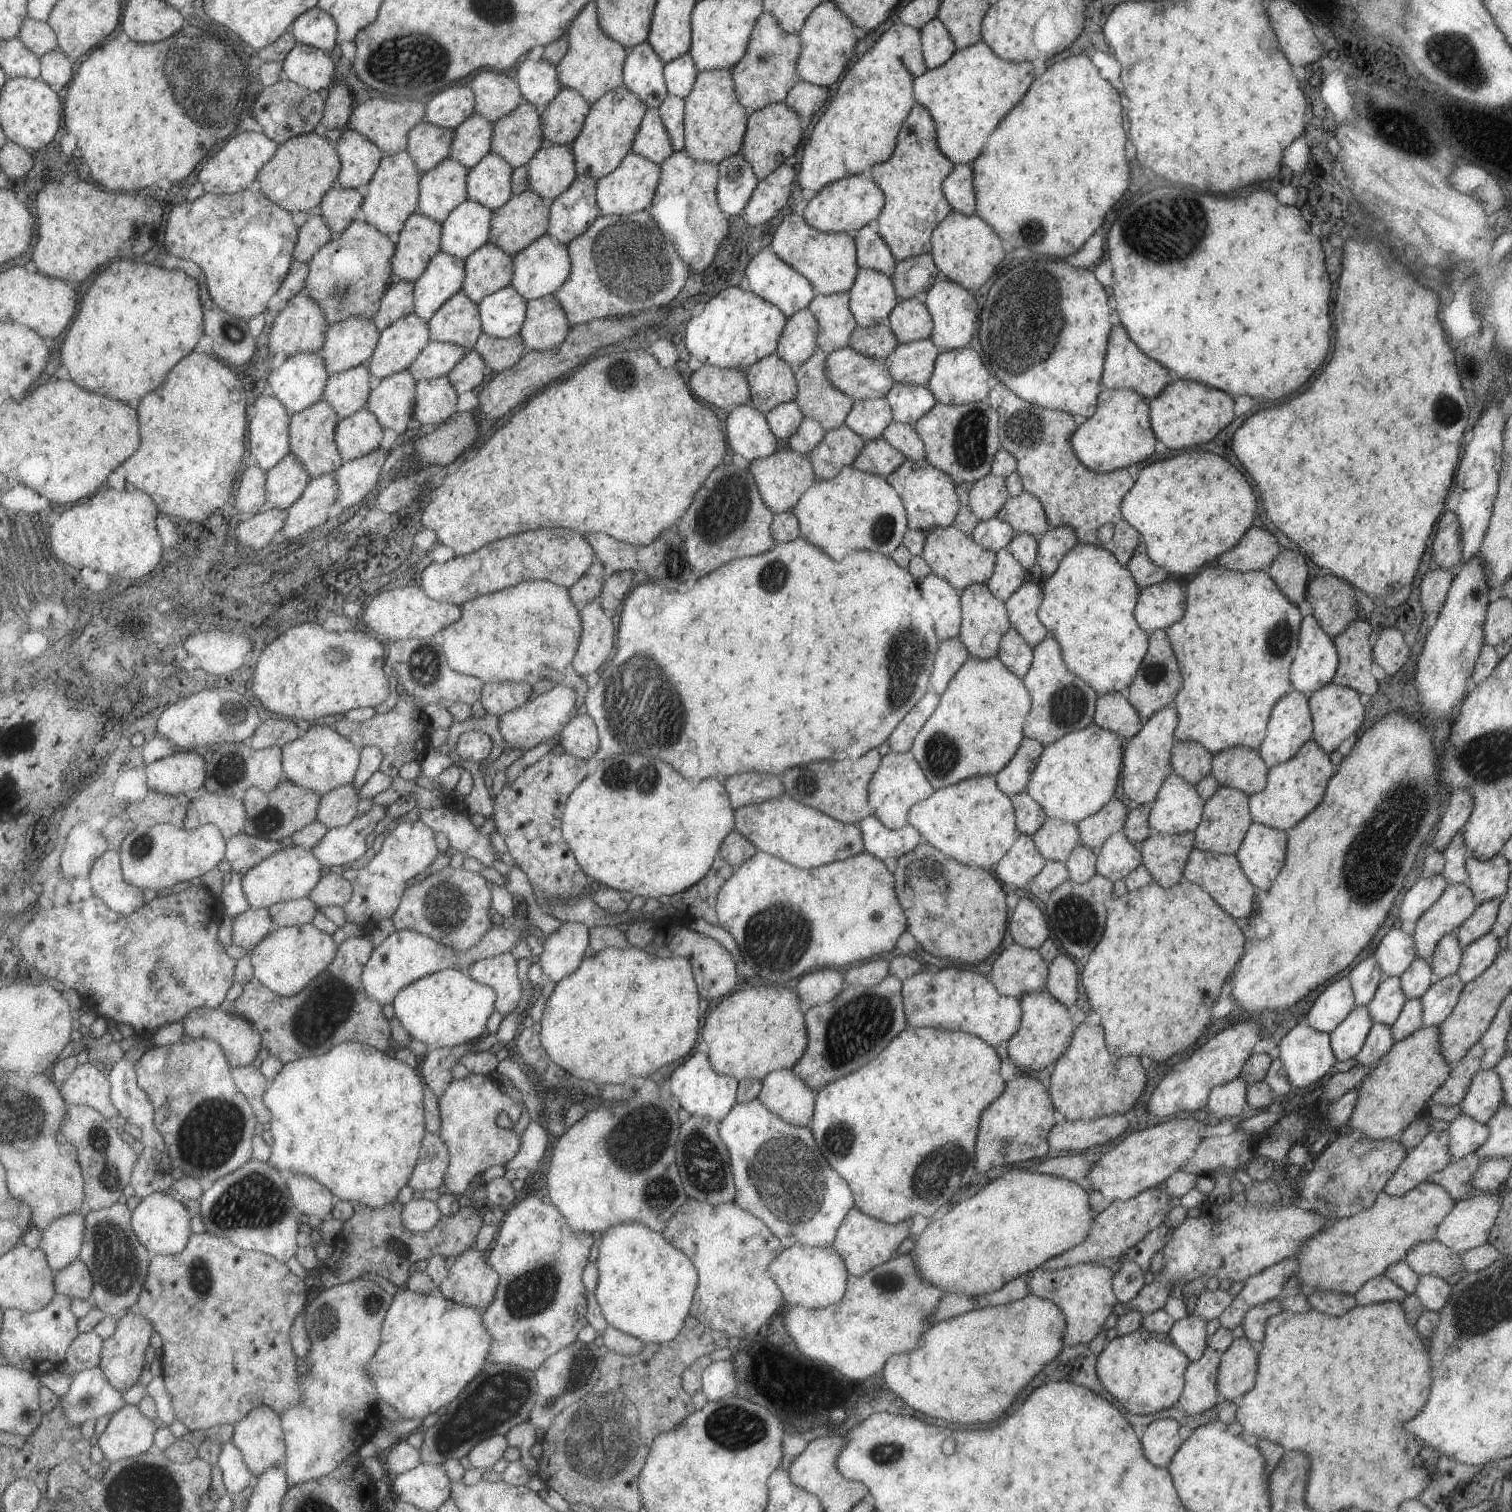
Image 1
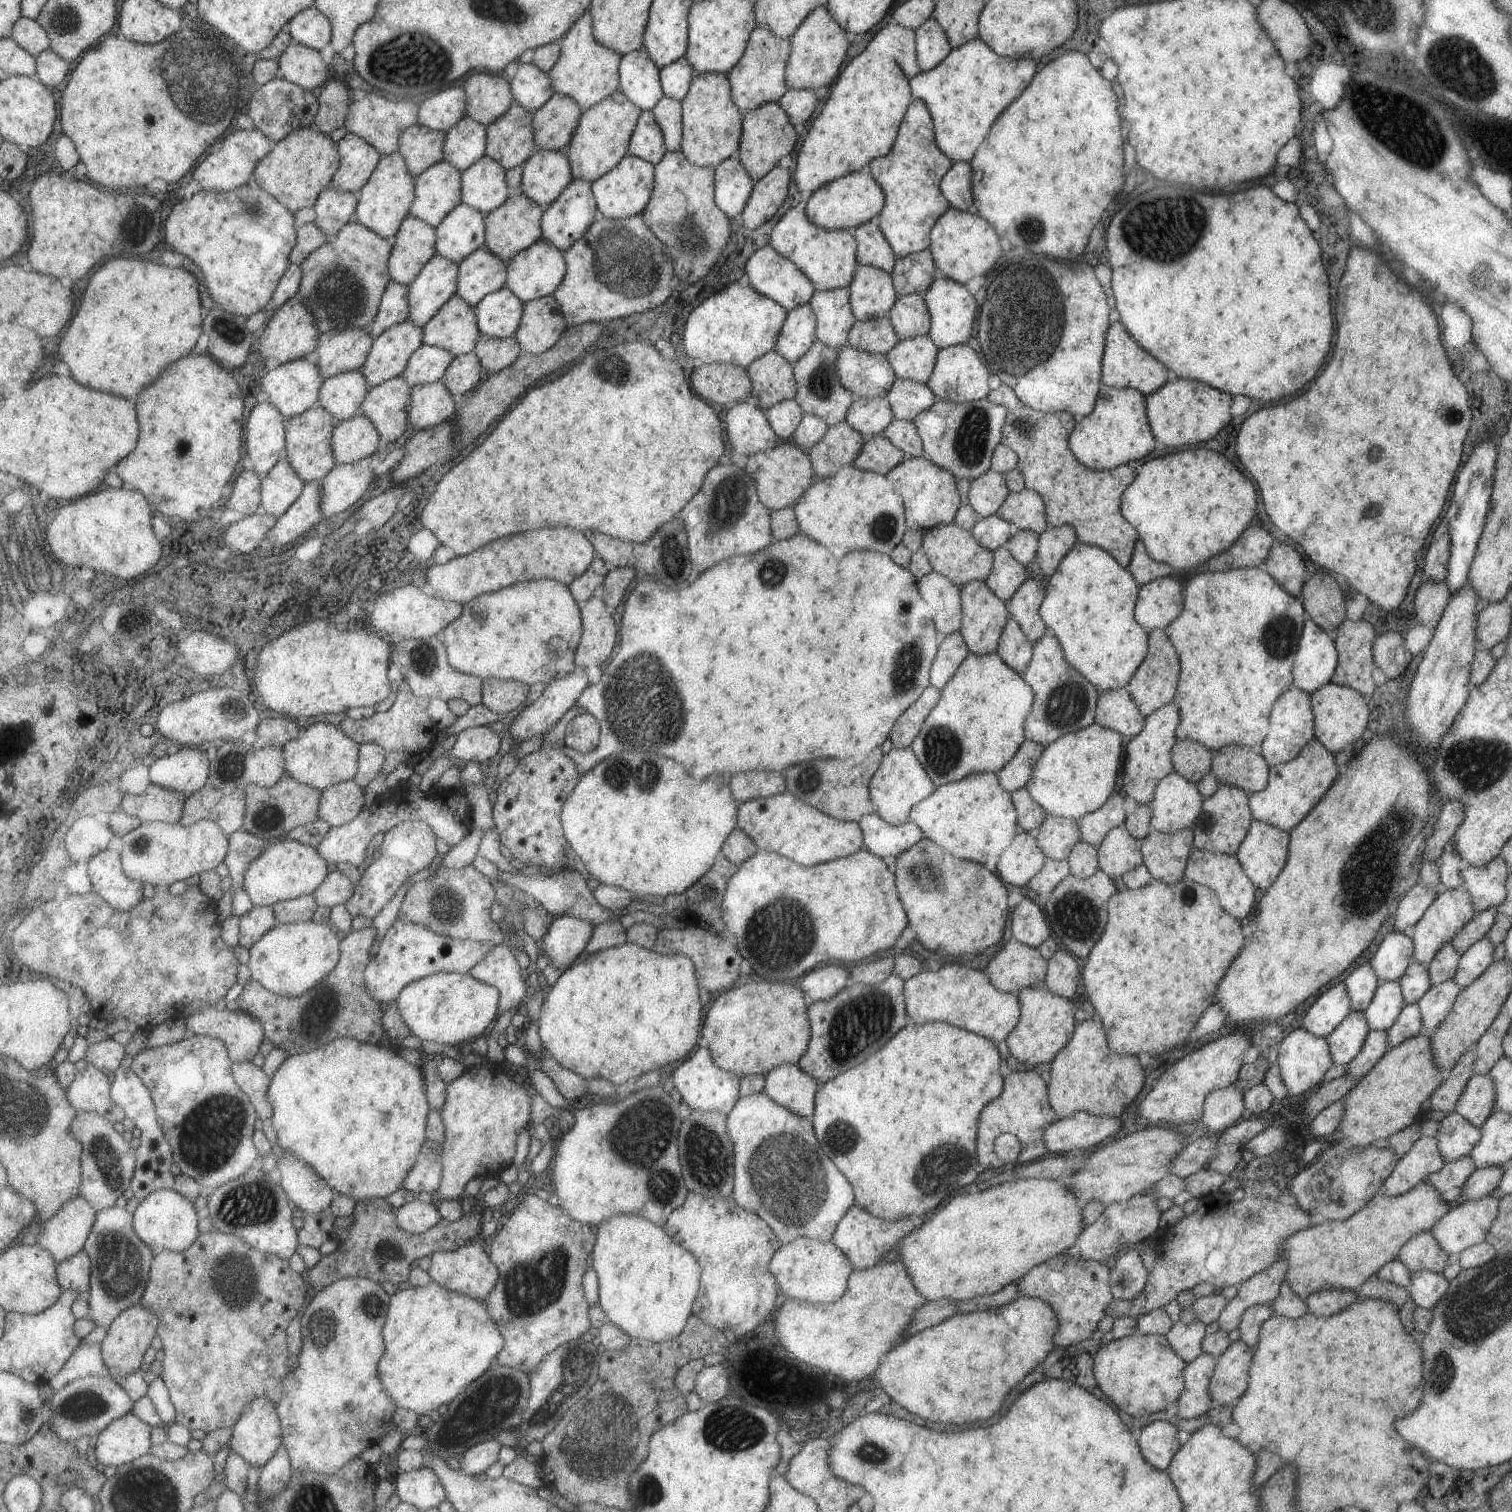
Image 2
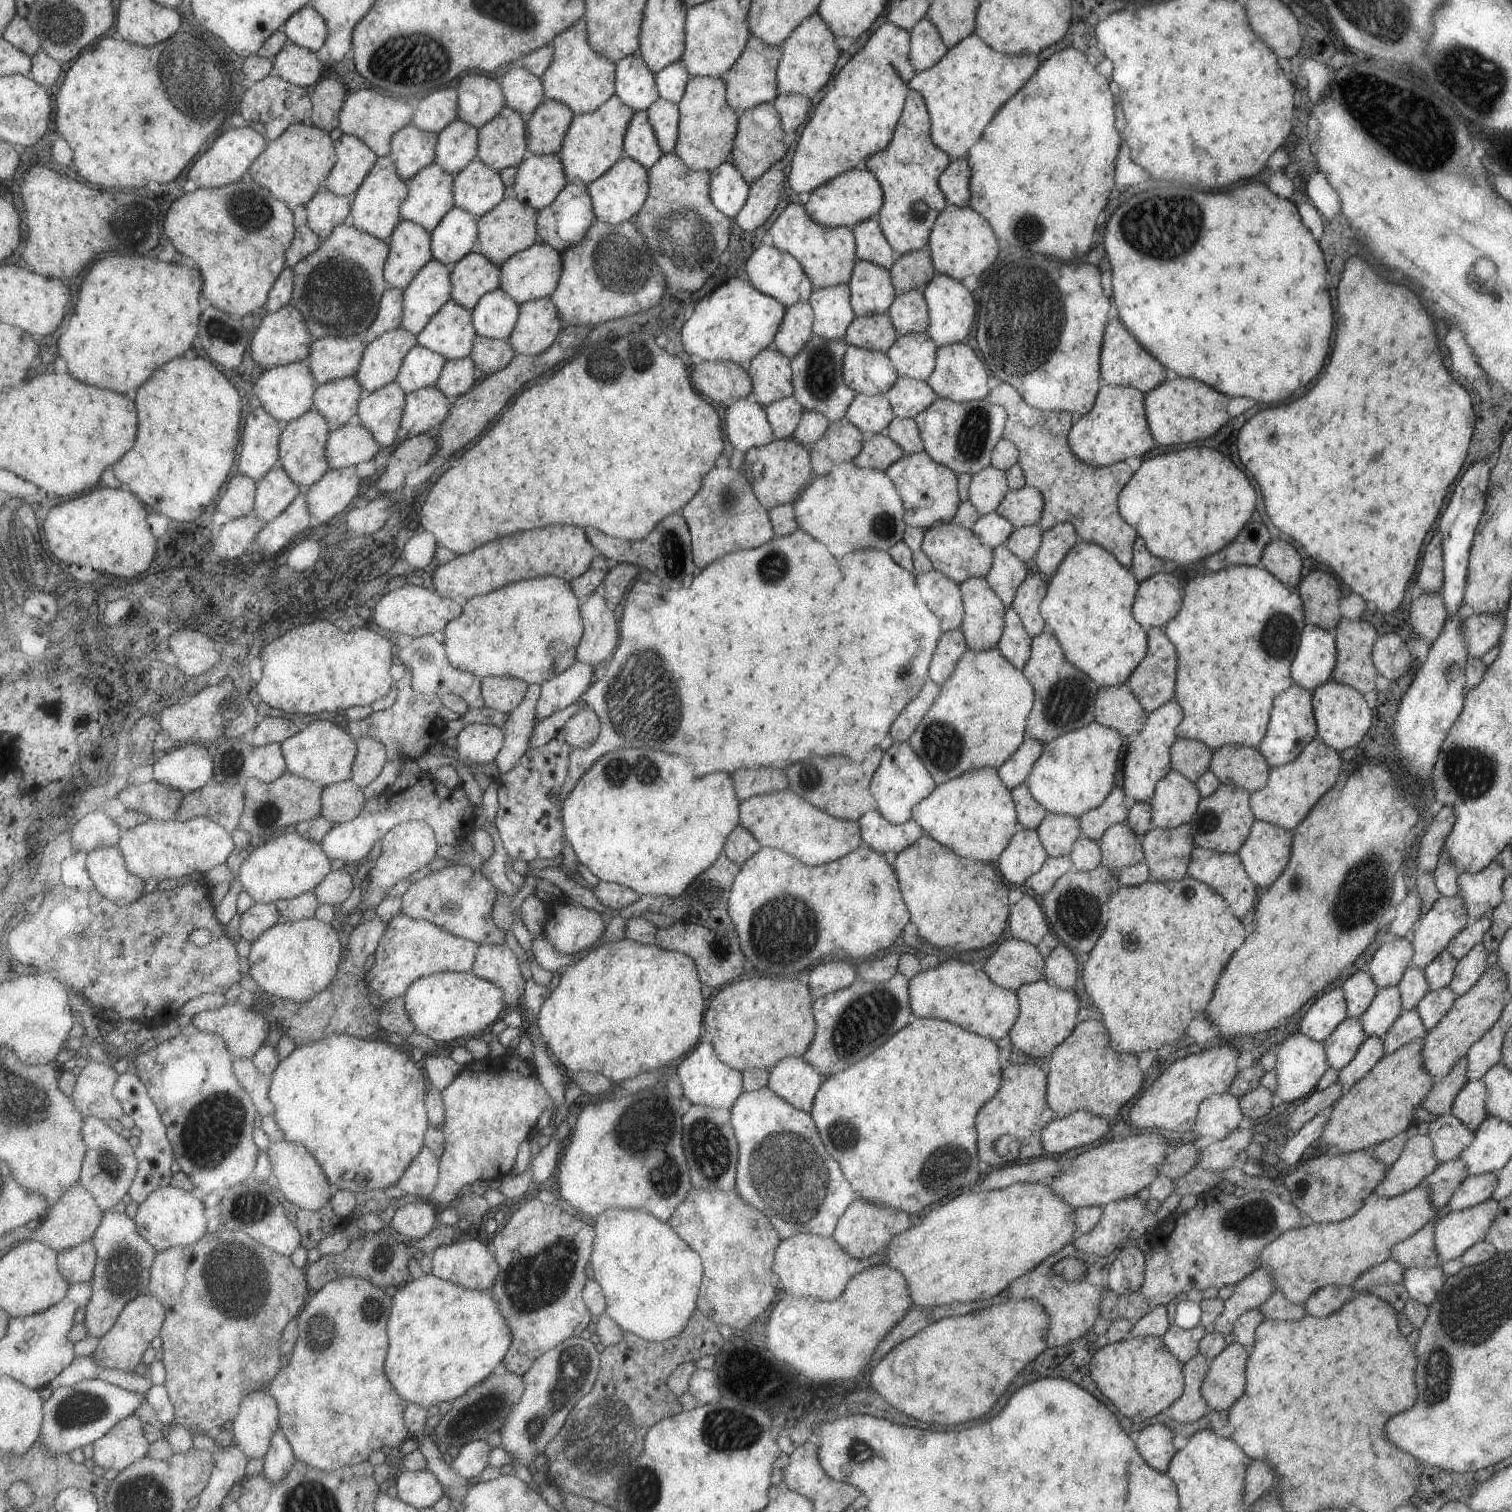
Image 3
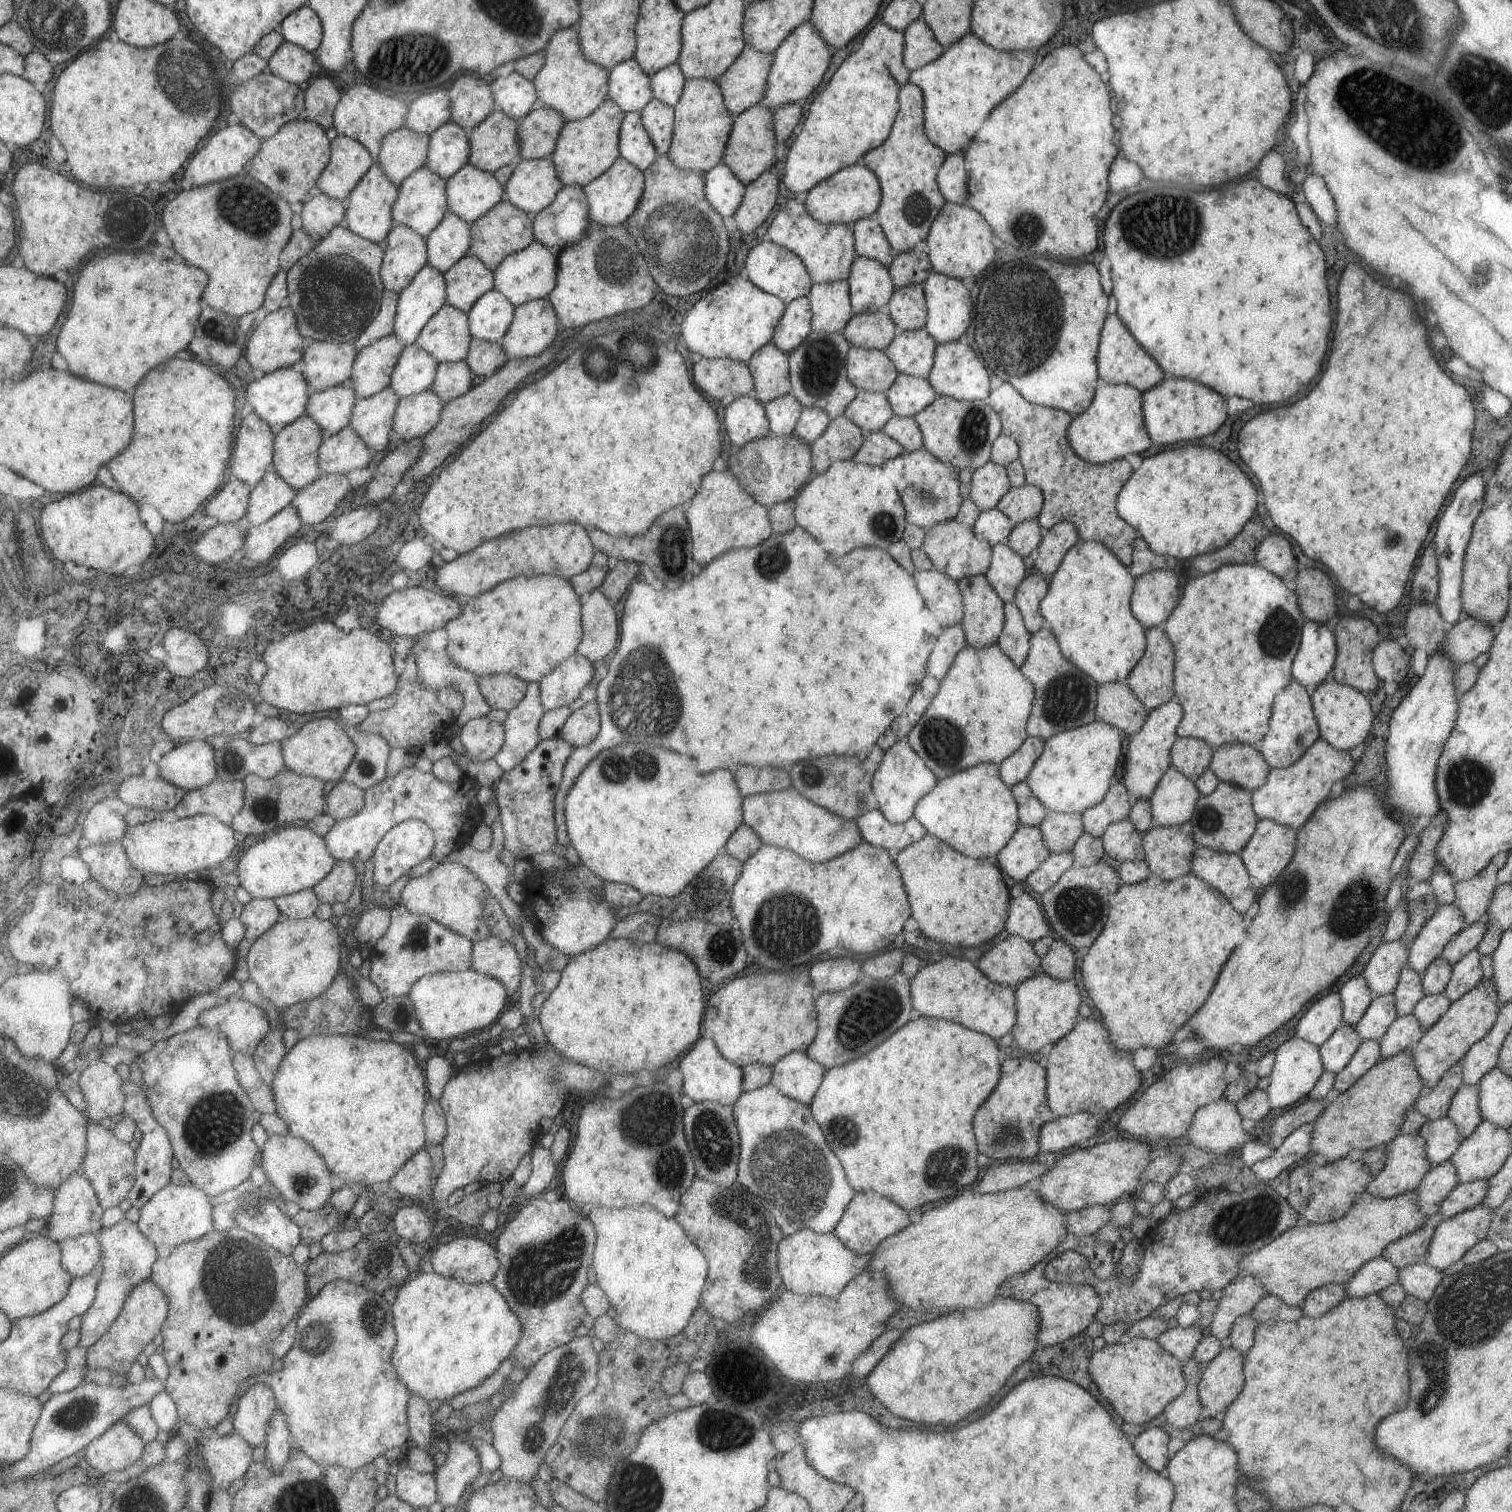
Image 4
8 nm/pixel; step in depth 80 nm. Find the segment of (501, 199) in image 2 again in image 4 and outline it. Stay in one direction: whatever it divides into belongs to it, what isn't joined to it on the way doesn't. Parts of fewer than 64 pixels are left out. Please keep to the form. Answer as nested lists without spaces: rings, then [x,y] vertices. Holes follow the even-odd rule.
[[[465,165],[448,179],[449,212],[472,223],[501,201],[503,190],[493,173]]]

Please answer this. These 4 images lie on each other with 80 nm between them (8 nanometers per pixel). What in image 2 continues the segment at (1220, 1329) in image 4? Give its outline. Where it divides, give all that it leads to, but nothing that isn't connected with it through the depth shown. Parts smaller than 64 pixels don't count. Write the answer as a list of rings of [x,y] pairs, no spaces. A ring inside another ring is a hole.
[[[1283,1259],[1255,1273],[1236,1286],[1237,1293],[1227,1301],[1217,1317],[1218,1328],[1228,1333],[1238,1328],[1241,1315],[1253,1305],[1270,1304],[1279,1296],[1279,1285],[1284,1280],[1287,1263]]]

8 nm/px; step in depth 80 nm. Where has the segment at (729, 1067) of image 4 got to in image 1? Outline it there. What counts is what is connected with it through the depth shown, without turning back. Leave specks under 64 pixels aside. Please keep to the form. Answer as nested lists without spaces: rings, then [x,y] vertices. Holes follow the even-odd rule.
[[[703,1047],[679,1064],[669,1077],[670,1093],[687,1112],[701,1118],[719,1122],[731,1110],[736,1102],[736,1086],[738,1082],[730,1076],[713,1072]]]

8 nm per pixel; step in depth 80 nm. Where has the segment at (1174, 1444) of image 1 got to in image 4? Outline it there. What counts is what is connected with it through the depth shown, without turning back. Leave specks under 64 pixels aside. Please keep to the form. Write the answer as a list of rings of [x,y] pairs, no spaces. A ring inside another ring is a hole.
[[[1149,1427],[1133,1440],[1133,1450],[1155,1472],[1165,1470],[1168,1457],[1166,1444],[1170,1436],[1161,1427]]]

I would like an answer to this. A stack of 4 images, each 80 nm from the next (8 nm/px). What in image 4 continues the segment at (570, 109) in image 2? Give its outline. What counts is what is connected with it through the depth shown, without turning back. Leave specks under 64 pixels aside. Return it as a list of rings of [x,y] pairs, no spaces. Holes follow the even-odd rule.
[[[538,104],[517,123],[520,158],[543,159],[554,151],[564,118],[554,108]]]

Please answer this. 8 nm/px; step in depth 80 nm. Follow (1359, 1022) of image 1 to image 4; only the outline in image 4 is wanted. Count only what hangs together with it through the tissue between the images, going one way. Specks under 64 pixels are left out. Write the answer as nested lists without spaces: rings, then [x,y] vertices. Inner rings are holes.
[[[1344,1024],[1337,1028],[1318,1046],[1324,1070],[1333,1074],[1339,1072],[1351,1060],[1359,1044],[1361,1040],[1354,1025]]]

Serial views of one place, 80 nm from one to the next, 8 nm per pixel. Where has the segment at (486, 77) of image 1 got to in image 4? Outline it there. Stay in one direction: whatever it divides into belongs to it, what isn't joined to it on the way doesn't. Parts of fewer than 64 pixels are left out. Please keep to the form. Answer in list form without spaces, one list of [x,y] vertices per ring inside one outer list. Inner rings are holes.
[[[471,73],[463,74],[450,88],[452,96],[452,122],[471,132],[494,110],[494,96],[490,84]]]

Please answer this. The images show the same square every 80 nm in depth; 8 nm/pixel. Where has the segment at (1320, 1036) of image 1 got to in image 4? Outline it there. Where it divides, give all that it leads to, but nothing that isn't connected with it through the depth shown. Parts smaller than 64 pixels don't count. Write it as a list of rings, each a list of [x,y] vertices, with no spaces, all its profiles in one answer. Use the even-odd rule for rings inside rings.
[[[1293,1036],[1285,1040],[1275,1050],[1274,1061],[1266,1087],[1270,1108],[1283,1108],[1299,1102],[1310,1093],[1313,1085],[1324,1071],[1318,1046]]]

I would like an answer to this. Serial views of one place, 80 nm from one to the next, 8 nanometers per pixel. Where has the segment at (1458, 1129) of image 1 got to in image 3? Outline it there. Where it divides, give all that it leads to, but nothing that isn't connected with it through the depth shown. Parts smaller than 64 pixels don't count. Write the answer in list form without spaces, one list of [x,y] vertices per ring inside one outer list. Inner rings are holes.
[[[1452,1114],[1438,1116],[1428,1126],[1433,1154],[1439,1164],[1460,1156],[1460,1152],[1474,1139],[1474,1131],[1469,1130]]]

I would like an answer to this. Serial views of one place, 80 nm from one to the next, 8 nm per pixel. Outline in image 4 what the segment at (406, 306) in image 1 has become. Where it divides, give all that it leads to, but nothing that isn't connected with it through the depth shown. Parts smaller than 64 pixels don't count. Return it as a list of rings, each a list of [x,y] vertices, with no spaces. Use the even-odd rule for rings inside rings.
[[[385,289],[377,318],[369,323],[365,332],[355,341],[359,351],[395,332],[399,301],[400,293]]]

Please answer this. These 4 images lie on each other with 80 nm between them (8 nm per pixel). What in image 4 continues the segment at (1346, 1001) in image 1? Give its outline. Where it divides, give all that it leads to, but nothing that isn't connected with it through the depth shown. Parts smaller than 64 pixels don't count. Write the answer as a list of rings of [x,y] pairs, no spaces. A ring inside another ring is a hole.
[[[1329,992],[1305,1010],[1297,1023],[1295,1036],[1319,1046],[1343,1025],[1340,996],[1338,992]]]

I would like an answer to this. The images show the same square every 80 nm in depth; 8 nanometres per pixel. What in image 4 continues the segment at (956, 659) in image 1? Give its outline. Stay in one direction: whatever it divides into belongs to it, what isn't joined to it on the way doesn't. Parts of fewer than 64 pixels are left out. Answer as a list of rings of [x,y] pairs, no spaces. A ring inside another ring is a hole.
[[[960,624],[944,628],[942,632],[929,654],[929,662],[926,662],[927,674],[931,674],[937,680],[945,678],[957,652],[967,646]]]

